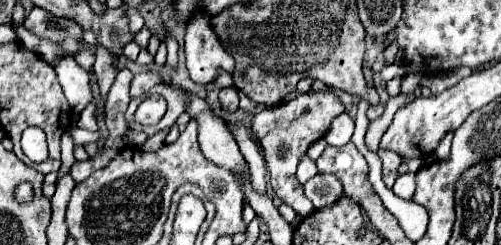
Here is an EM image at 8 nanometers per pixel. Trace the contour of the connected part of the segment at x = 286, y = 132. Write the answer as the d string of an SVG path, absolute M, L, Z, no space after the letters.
M325 86L321 90L309 90L305 94L299 94L287 102L281 102L281 106L275 106L273 110L261 110L253 116L253 132L261 140L261 146L265 150L265 160L267 160L267 166L271 172L273 190L285 204L289 204L303 218L311 214L313 204L311 204L311 200L305 198L303 186L295 178L297 164L299 164L301 156L307 152L307 148L315 140L319 140L327 134L331 120L335 116L339 116L343 110L345 110L345 106L339 100L339 96L329 86Z

